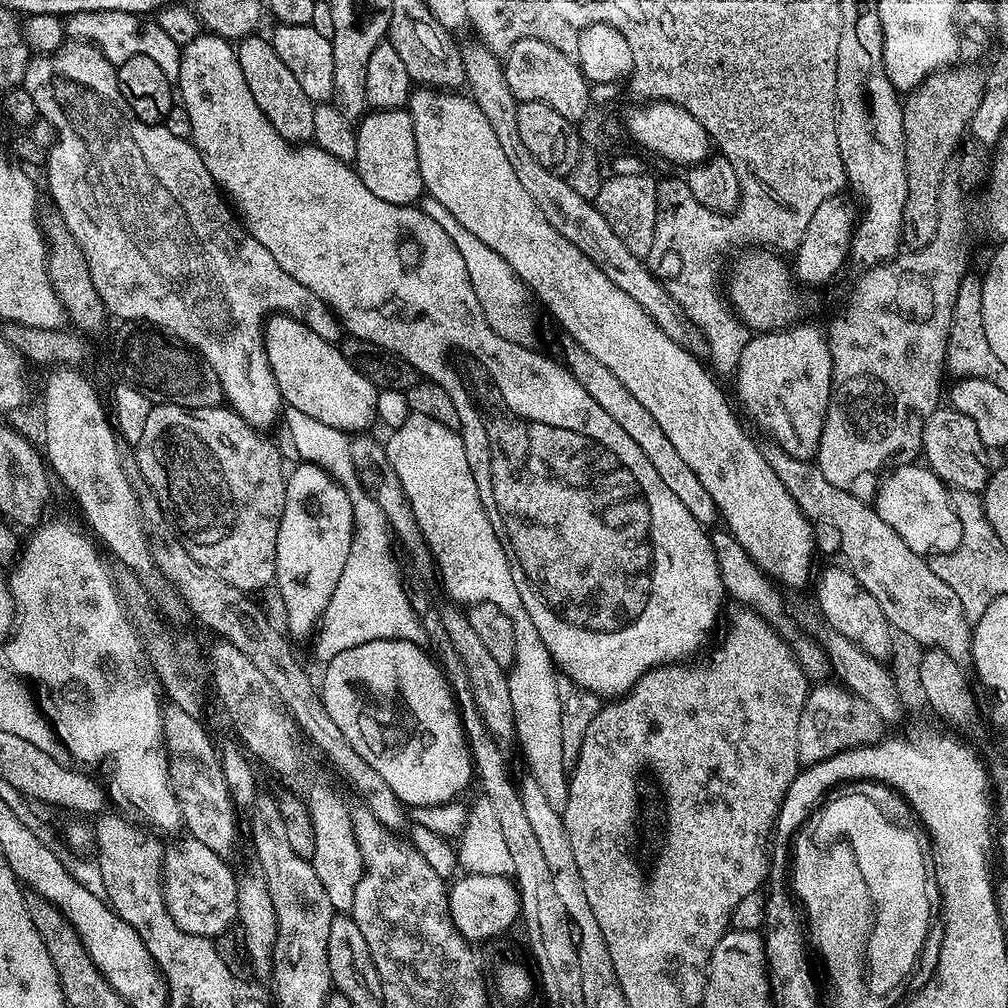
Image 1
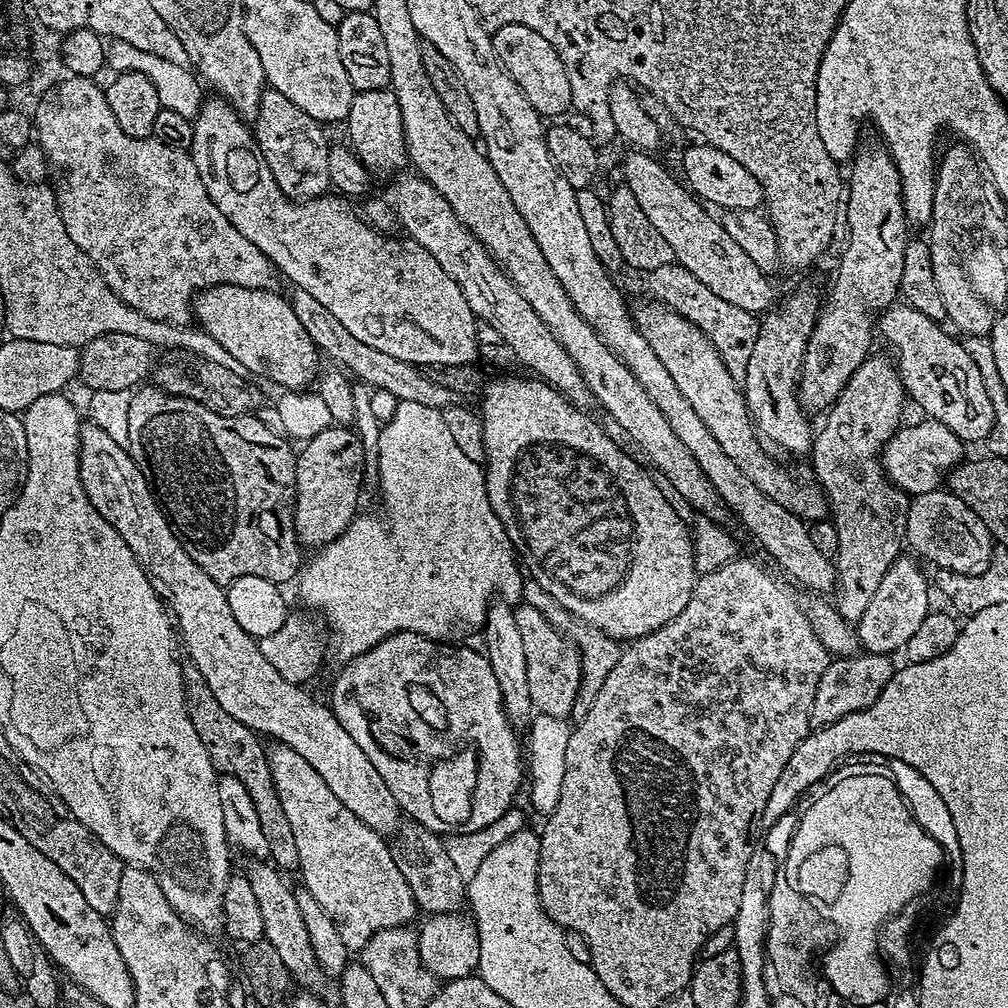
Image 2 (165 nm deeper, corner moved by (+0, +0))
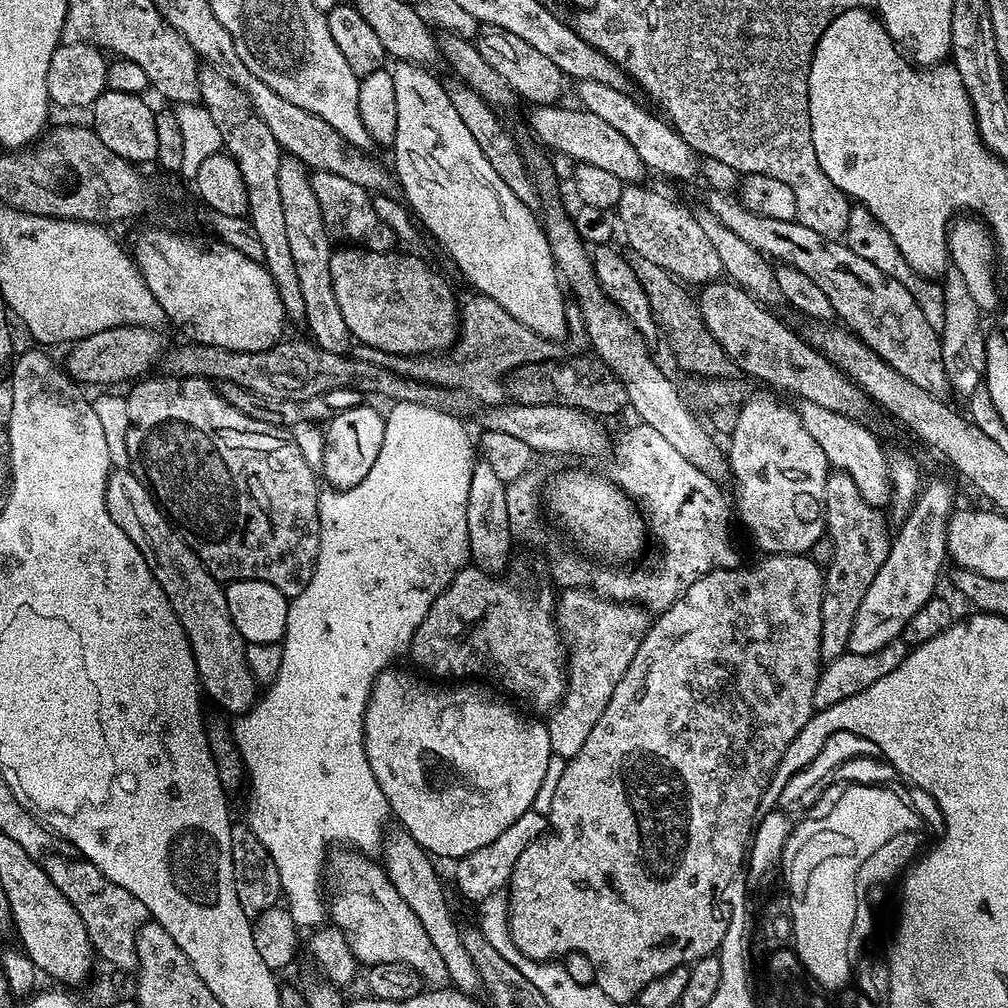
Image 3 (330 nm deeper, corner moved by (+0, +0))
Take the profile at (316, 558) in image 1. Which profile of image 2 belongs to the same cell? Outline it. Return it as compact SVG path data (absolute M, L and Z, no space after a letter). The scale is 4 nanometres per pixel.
M333 426L310 438L296 458L296 534L305 549L319 550L334 542L358 515L360 492L364 488L362 442L351 427Z

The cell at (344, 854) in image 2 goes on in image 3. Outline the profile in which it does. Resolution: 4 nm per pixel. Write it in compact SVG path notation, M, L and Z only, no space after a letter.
M356 850L333 851L330 856L330 884L332 880L332 896L330 892L330 903L326 912L331 923L344 931L346 942L350 942L350 950L354 950L357 961L361 965L371 966L374 964L385 964L386 962L398 962L405 964L429 989L449 987L448 971L446 962L438 955L434 942L422 930L422 922L414 915L414 910L406 906L406 901L398 890L390 882L387 872L379 863L371 864L367 855Z

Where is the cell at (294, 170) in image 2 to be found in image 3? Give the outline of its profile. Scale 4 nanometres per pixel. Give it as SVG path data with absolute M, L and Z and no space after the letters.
M285 155L278 166L278 190L282 193L290 255L294 257L294 270L298 270L298 282L306 302L303 323L308 324L307 335L311 343L317 344L322 350L330 350L330 354L345 354L352 348L354 341L346 326L346 318L342 318L338 298L334 298L334 278L330 278L330 258L334 244L329 237L328 227L322 222L318 198L314 198L310 169L298 158Z

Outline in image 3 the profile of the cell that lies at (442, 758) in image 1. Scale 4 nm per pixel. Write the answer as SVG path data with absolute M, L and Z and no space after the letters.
M396 666L389 667L381 672L380 677L372 684L372 693L364 711L366 758L370 762L370 770L374 770L374 778L378 778L378 786L382 786L382 794L386 794L386 802L391 815L395 819L397 816L401 826L404 827L401 829L407 835L412 836L414 842L418 842L418 846L433 857L445 856L449 862L455 862L461 856L489 845L508 826L513 825L522 814L532 810L534 794L538 794L538 786L542 786L542 778L546 778L546 766L550 766L550 758L554 755L550 746L548 726L543 719L533 718L531 715L523 716L519 712L521 709L515 703L507 704L504 701L507 699L497 694L491 687L481 686L476 682L460 682L455 686L441 686L427 679L419 680L418 677L411 676L408 672L399 672L398 669L399 667Z

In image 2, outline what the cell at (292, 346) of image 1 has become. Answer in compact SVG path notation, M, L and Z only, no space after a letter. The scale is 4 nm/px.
M215 284L212 288L206 288L199 293L194 300L194 316L199 327L205 332L209 332L214 338L214 342L219 342L229 354L234 354L246 370L250 370L253 377L264 376L271 380L273 385L284 390L304 390L308 384L317 379L318 369L322 364L322 356L313 342L303 329L302 323L298 322L298 317L294 314L289 301L276 290L267 288L247 288L237 284Z

